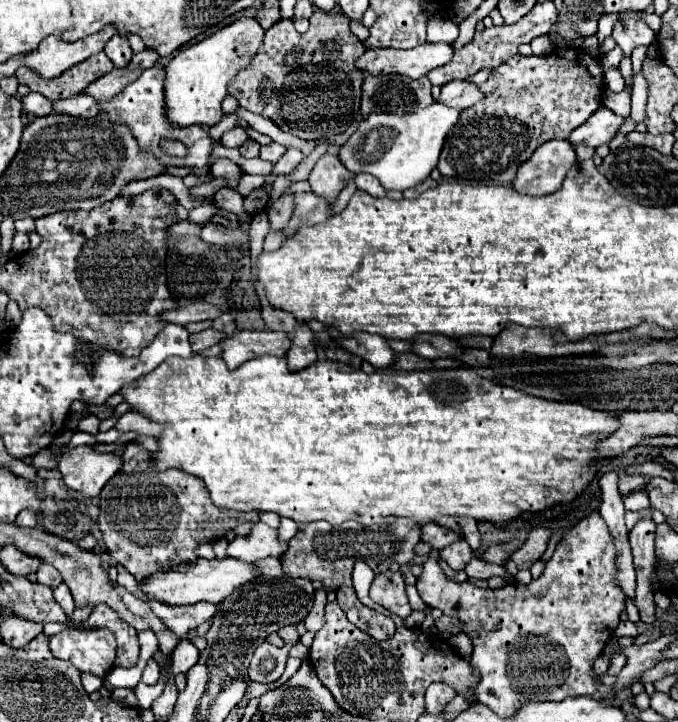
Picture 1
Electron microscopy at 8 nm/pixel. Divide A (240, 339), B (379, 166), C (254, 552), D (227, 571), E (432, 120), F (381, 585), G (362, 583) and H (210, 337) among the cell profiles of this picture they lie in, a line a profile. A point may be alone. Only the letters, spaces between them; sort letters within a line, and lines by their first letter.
A
B E
C
D
F
G
H

